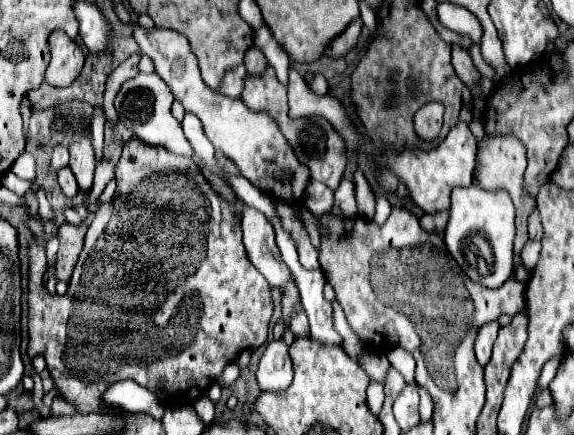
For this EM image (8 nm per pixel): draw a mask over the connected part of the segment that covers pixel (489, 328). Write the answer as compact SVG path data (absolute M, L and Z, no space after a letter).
M493 321L493 323L487 323L485 327L479 329L479 335L475 339L475 355L477 355L477 361L485 367L491 359L491 349L493 349L493 343L497 339L497 331L499 331L499 323Z

